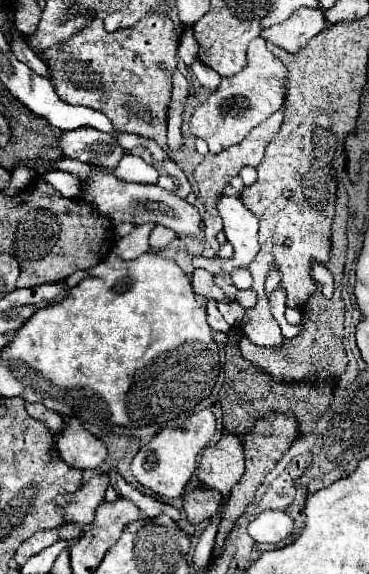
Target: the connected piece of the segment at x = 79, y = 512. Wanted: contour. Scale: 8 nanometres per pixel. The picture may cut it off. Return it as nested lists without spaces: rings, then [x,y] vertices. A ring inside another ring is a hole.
[[[107,474],[93,476],[89,482],[85,482],[77,492],[57,496],[55,502],[59,508],[63,508],[63,524],[75,524],[83,526],[89,524],[95,516],[97,504],[105,500],[105,488],[109,484]]]

